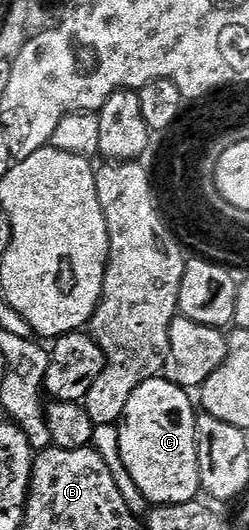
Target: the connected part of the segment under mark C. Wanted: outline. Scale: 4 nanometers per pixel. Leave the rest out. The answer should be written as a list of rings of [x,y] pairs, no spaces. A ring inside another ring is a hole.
[[[153,377],[138,385],[124,405],[118,420],[120,432],[116,435],[116,447],[120,450],[120,463],[128,479],[149,499],[149,504],[190,503],[200,491],[200,466],[196,463],[196,429],[189,392],[166,377]]]

